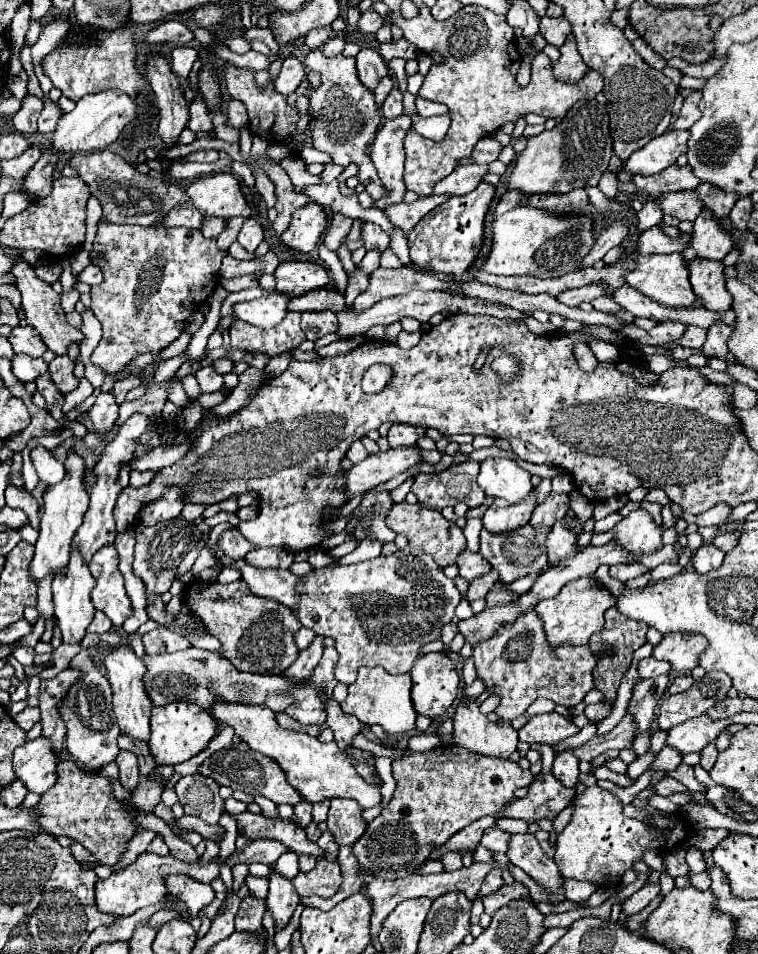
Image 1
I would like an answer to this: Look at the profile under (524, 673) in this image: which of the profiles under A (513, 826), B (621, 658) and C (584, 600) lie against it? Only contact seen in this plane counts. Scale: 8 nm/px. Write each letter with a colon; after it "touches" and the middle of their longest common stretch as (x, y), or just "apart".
A: apart
B: touches (594, 666)
C: touches (547, 639)

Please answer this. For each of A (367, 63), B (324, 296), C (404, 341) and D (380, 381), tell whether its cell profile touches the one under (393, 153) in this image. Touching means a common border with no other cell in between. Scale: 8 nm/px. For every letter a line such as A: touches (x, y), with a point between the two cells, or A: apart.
A: apart
B: apart
C: apart
D: apart

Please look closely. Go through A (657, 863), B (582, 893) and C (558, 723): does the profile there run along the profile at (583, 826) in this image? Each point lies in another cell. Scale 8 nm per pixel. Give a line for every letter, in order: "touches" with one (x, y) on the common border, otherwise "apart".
A: touches (653, 850)
B: touches (581, 880)
C: apart

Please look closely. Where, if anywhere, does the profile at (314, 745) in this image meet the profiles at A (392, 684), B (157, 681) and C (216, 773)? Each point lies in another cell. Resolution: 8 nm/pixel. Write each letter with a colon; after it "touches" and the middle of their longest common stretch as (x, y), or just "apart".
A: apart
B: touches (239, 701)
C: touches (277, 764)

